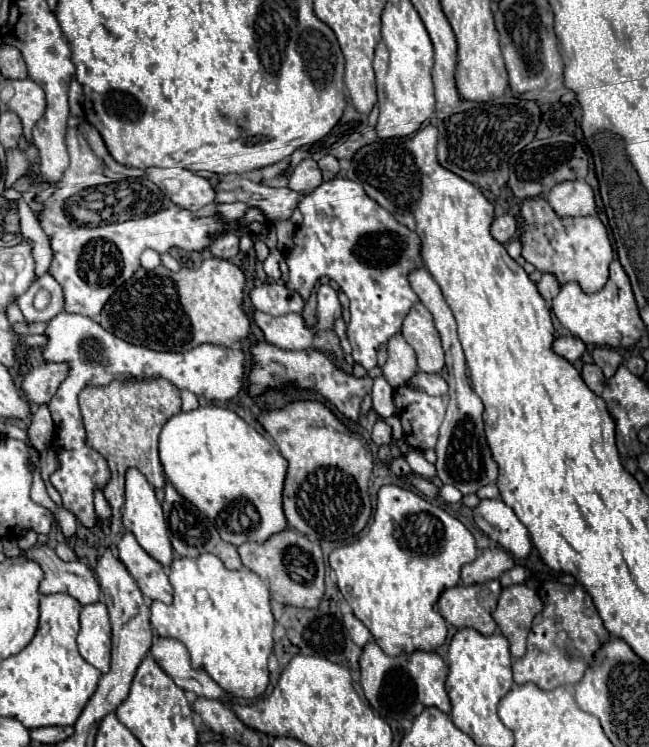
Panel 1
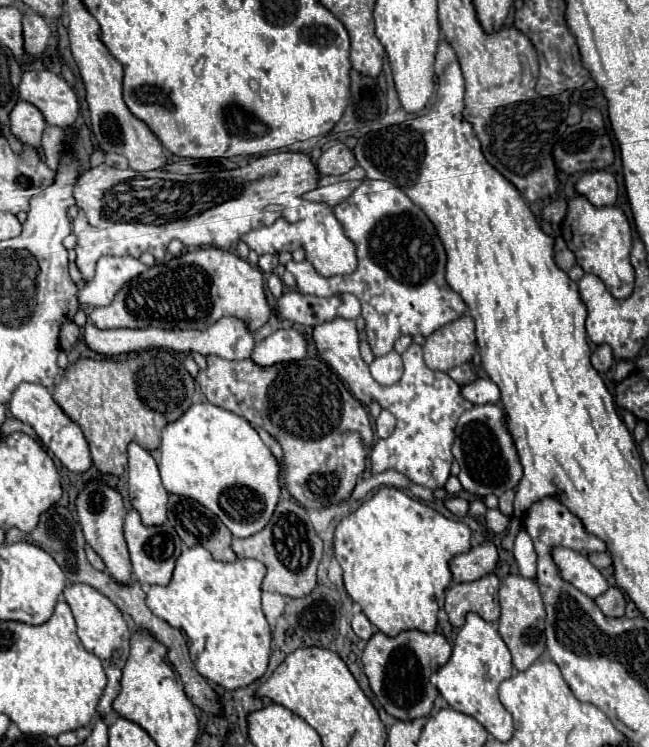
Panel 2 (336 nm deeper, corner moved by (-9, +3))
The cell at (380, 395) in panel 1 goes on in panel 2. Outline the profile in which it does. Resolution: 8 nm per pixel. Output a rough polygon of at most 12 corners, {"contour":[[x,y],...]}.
{"contour":[[397,352],[375,358],[371,376],[381,386],[393,386],[403,374]]}

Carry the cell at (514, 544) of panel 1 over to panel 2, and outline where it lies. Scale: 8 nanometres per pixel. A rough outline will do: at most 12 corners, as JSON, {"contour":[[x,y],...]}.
{"contour":[[553,548],[561,578],[595,598],[609,588],[587,556]]}

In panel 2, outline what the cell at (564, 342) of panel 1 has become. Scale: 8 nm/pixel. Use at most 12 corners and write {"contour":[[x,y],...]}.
{"contour":[[601,344],[591,354],[597,372],[607,372],[613,364],[611,348]]}

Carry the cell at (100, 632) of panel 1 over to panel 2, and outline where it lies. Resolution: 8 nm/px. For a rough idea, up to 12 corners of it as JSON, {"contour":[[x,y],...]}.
{"contour":[[85,584],[63,590],[85,650],[103,662],[107,716],[121,690],[131,630],[125,616]]}

